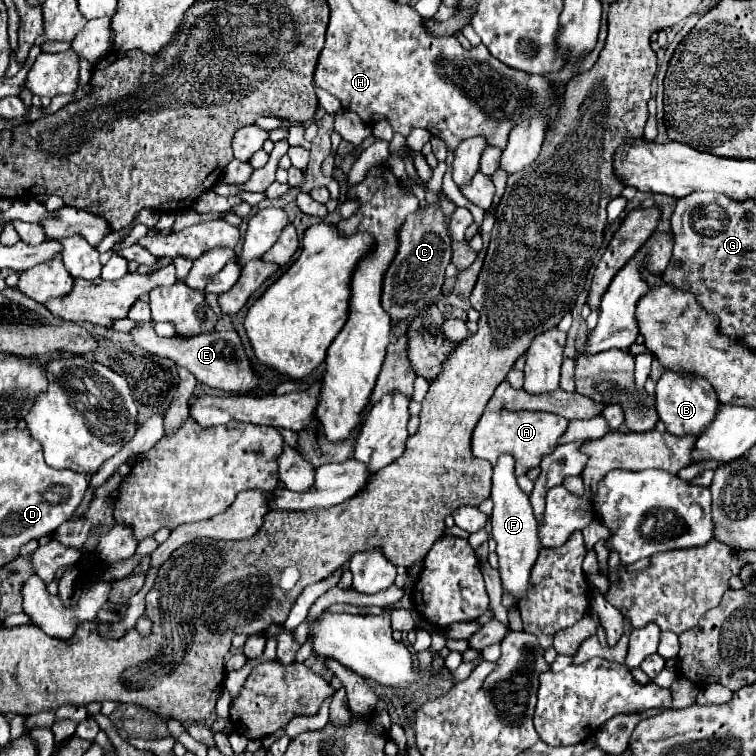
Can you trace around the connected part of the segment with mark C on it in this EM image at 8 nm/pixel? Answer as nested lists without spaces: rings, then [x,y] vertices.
[[[440,190],[438,200],[434,204],[428,204],[410,218],[406,218],[400,234],[398,254],[386,272],[382,290],[382,306],[392,320],[412,318],[428,304],[432,304],[440,294],[444,282],[444,270],[452,260],[452,240],[448,236],[446,224],[452,220],[454,210],[456,204]]]

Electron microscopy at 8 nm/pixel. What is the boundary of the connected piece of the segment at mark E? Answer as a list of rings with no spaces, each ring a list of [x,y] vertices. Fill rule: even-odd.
[[[148,320],[148,322],[136,322],[136,328],[130,330],[130,336],[132,336],[134,344],[138,344],[140,348],[148,350],[154,356],[174,360],[178,366],[192,372],[198,382],[202,382],[210,388],[218,388],[226,394],[234,394],[234,392],[248,392],[258,384],[258,378],[254,376],[250,360],[242,348],[240,336],[234,330],[196,334],[190,338],[184,338],[184,336],[162,338],[154,332],[154,322]]]

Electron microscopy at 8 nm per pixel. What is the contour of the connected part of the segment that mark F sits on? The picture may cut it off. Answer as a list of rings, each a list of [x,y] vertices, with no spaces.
[[[502,454],[496,462],[496,466],[494,466],[492,496],[490,496],[492,502],[494,502],[494,510],[492,510],[490,522],[492,522],[492,538],[498,544],[496,554],[500,558],[502,588],[508,590],[510,594],[514,594],[516,598],[522,598],[522,594],[528,590],[528,576],[530,576],[530,568],[534,566],[534,562],[538,558],[540,542],[538,542],[538,536],[536,536],[538,522],[534,518],[530,498],[526,494],[522,494],[522,490],[516,482],[514,464],[516,462],[510,454]]]

